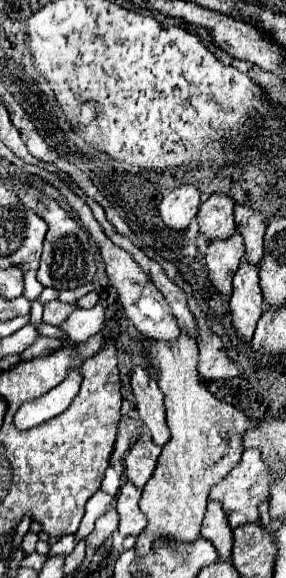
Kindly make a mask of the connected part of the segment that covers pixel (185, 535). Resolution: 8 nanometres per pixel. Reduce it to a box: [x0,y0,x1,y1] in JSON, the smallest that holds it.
[135,332,253,556]

